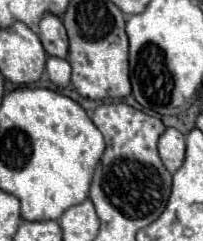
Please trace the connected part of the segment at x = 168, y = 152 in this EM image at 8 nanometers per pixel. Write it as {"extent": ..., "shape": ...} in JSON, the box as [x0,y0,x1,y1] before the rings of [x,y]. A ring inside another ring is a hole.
{"extent":[158,129,186,173],"shape":[[[166,129],[164,135],[158,141],[158,151],[160,151],[160,159],[166,165],[166,169],[170,173],[174,173],[184,159],[184,151],[186,151],[186,139],[178,129]]]}

